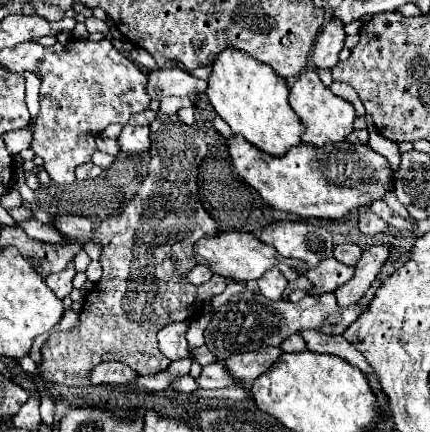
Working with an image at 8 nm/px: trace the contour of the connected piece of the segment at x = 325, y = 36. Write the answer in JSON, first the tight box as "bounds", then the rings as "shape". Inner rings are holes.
{"bounds":[312,19,344,67],"shape":[[[330,19],[324,25],[312,49],[316,67],[334,67],[338,63],[338,53],[344,47],[344,37],[344,23],[338,23],[338,19]]]}

